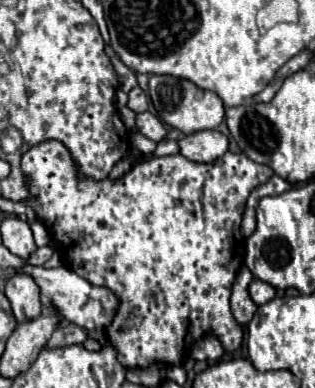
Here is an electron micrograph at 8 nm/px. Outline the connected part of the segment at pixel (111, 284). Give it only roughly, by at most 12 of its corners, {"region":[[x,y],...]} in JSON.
{"region":[[23,155],[63,265],[121,305],[125,367],[183,365],[229,307],[269,165],[167,155],[77,181]]}

